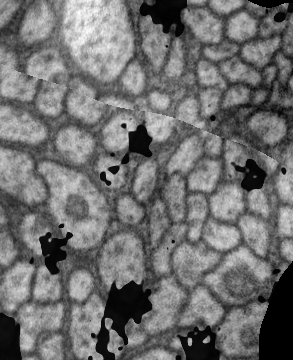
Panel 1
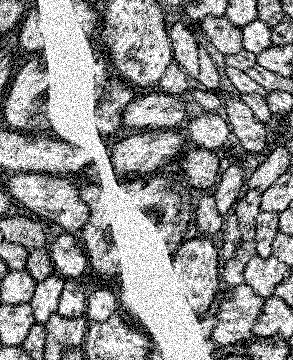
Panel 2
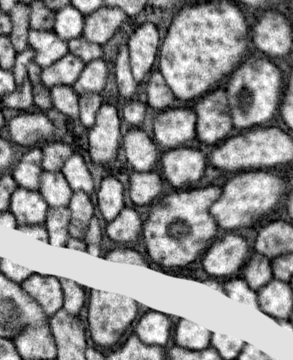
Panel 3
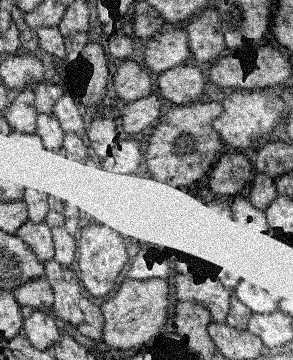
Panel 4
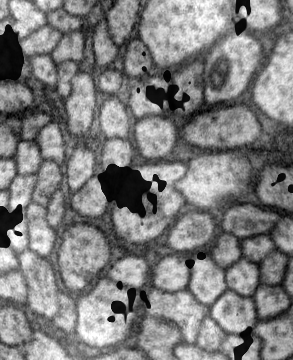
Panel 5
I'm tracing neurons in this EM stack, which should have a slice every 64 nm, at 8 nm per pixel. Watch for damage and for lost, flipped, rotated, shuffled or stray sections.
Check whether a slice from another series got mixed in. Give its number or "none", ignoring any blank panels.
none

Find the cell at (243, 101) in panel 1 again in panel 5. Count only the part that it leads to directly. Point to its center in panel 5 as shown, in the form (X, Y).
(43, 67)

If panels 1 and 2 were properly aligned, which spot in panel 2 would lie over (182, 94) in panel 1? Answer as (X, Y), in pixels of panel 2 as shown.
(227, 97)

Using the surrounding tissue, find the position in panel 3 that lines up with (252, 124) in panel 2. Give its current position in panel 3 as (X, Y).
(98, 132)

